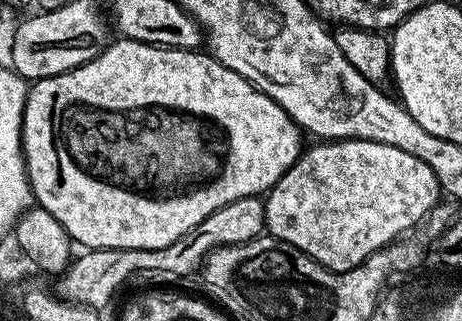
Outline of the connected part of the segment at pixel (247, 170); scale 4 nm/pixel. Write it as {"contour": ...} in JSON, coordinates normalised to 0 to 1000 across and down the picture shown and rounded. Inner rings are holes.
{"contour":[[[260,115],[258,131],[242,128],[232,153],[221,156],[210,181],[197,193],[169,206],[162,218],[154,218],[145,231],[126,231],[113,243],[82,246],[58,283],[58,321],[50,340],[50,514],[58,533],[58,573],[65,601],[76,601],[82,639],[97,660],[106,660],[126,692],[141,710],[141,723],[154,738],[156,757],[169,760],[173,769],[193,779],[338,779],[340,773],[357,773],[366,760],[374,760],[374,748],[383,748],[392,735],[400,735],[400,723],[409,723],[426,698],[435,698],[435,685],[444,685],[461,660],[470,660],[470,648],[478,648],[487,636],[496,636],[515,617],[548,617],[554,611],[576,607],[589,579],[600,573],[600,561],[608,561],[608,548],[626,526],[630,514],[645,498],[652,477],[652,452],[647,455],[647,427],[652,408],[639,380],[621,358],[619,349],[597,324],[578,293],[569,293],[554,268],[532,255],[513,224],[504,224],[496,212],[487,212],[474,193],[444,184],[431,171],[431,162],[411,156],[383,156],[366,143],[327,143],[318,131],[299,131],[286,118]]]}

